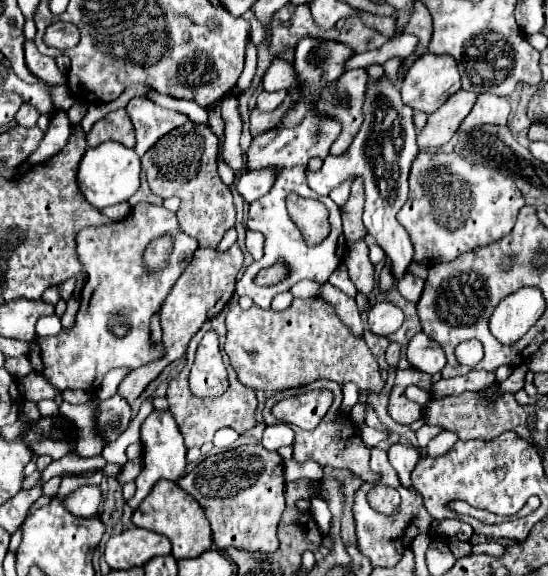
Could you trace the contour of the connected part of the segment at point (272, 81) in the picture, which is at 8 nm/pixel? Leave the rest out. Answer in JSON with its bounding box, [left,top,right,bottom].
[263,60,299,92]

